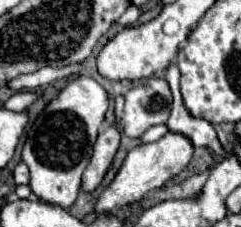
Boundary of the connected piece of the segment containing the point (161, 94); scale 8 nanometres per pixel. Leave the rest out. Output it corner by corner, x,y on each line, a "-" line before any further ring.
151,77
145,83
133,87
129,93
125,93
125,111
123,111
123,119
121,119
123,133
131,139
141,137
149,127
167,123
169,111
171,111
171,91
169,91
165,77

